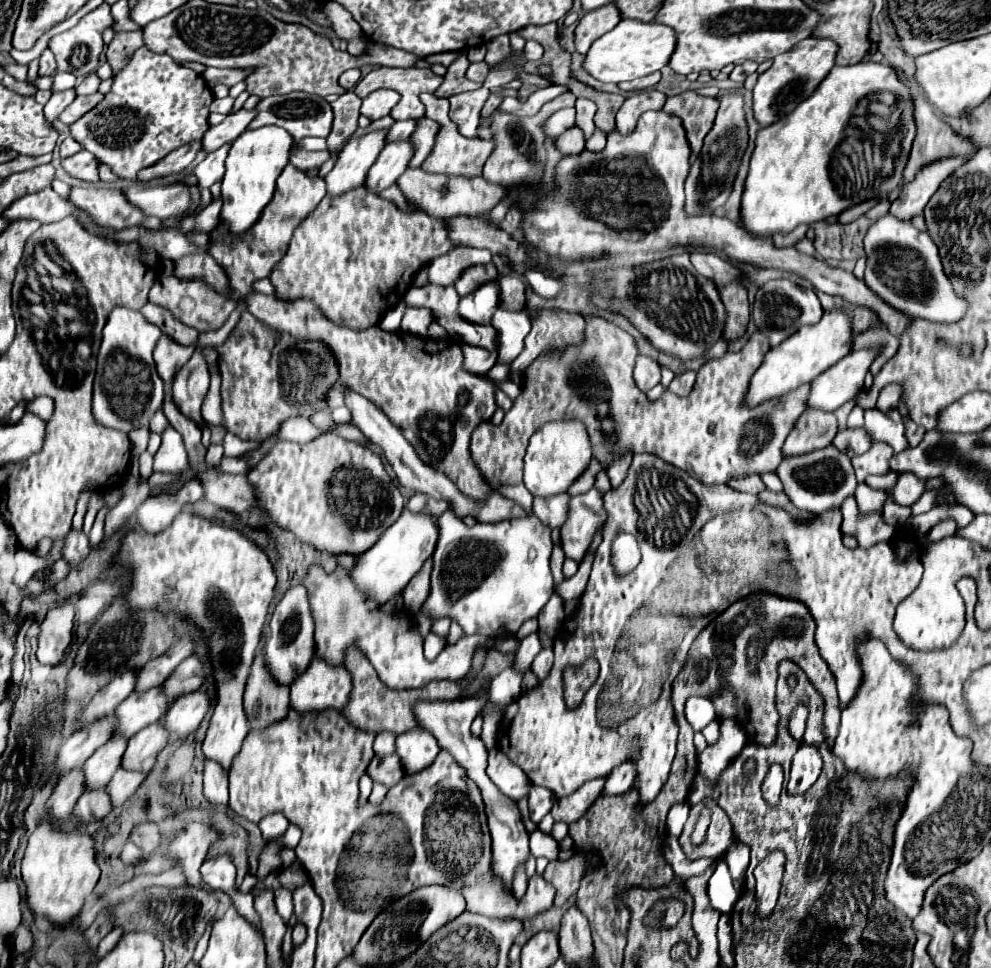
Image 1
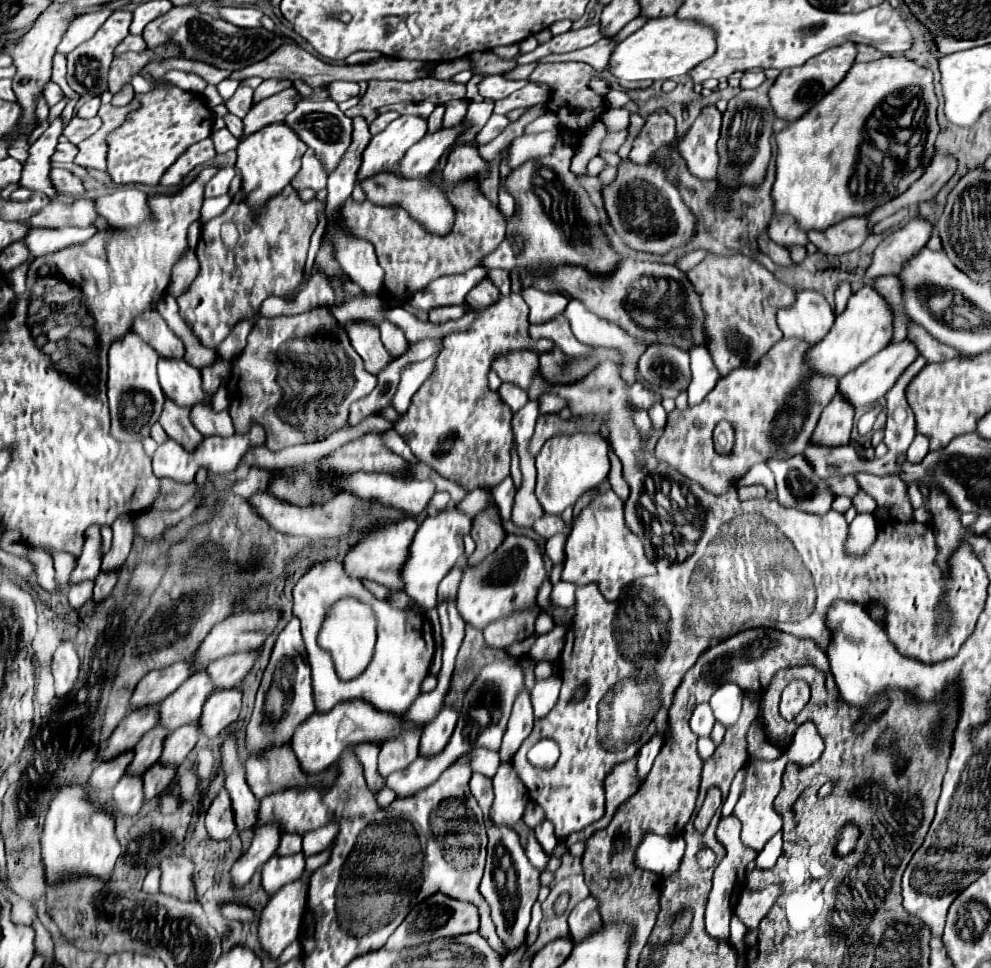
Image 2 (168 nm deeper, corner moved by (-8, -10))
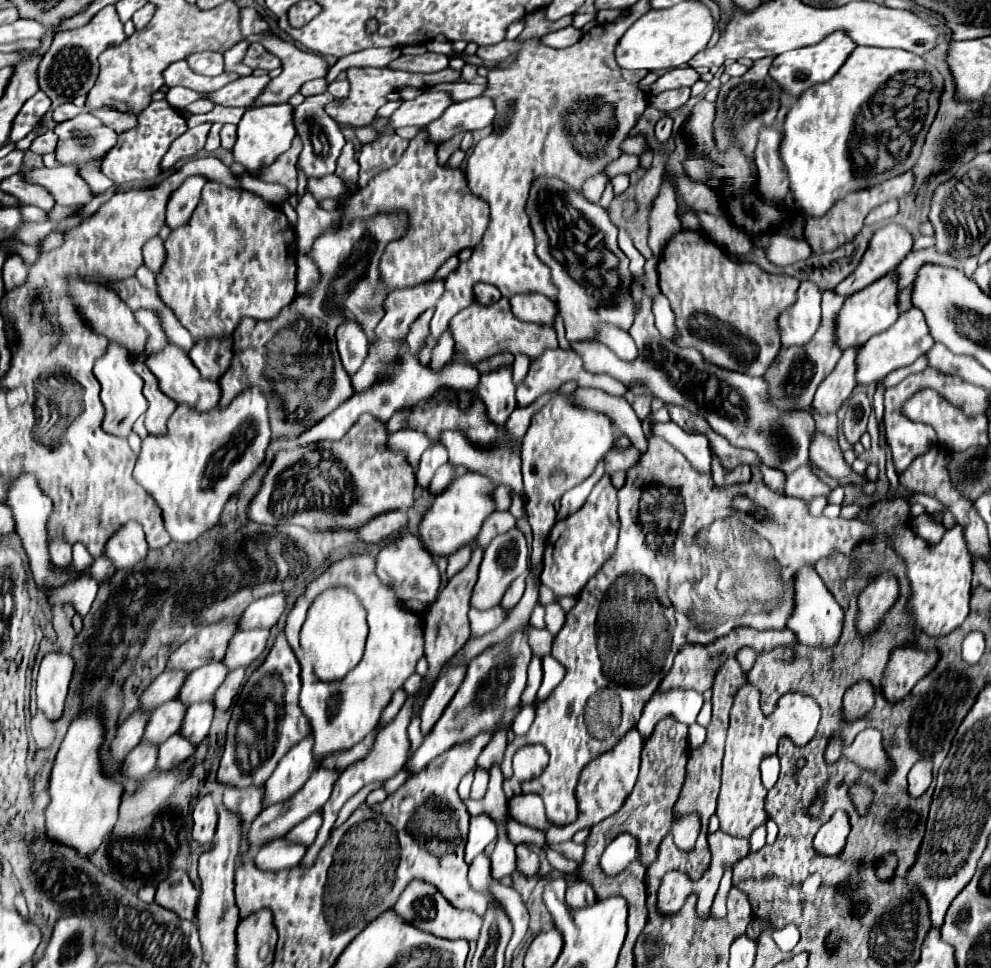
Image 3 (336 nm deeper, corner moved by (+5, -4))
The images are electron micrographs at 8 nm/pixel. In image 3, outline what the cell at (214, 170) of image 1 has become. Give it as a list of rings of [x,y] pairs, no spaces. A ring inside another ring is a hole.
[[[193,175],[185,179],[185,183],[171,193],[167,201],[167,211],[165,211],[165,225],[171,229],[177,229],[189,221],[193,209],[197,207],[197,201],[201,197],[201,189],[205,185],[205,177]]]

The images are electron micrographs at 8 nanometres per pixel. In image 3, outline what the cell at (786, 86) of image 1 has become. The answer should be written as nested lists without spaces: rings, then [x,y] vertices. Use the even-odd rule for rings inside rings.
[[[833,31],[831,35],[827,35],[823,41],[819,41],[817,45],[809,45],[809,47],[801,47],[801,49],[793,49],[787,53],[781,53],[779,57],[775,57],[773,65],[771,65],[771,77],[777,79],[777,83],[791,95],[799,97],[803,91],[807,91],[809,87],[817,85],[817,83],[825,83],[829,81],[839,67],[847,61],[847,57],[851,55],[851,51],[857,45],[851,41],[851,37],[845,31]]]

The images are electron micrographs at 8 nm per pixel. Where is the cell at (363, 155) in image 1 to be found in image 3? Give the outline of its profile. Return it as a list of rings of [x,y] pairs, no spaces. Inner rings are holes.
[[[423,91],[413,101],[403,101],[403,105],[391,115],[393,129],[415,125],[415,127],[427,127],[431,121],[439,119],[445,109],[453,105],[453,99],[447,91]]]

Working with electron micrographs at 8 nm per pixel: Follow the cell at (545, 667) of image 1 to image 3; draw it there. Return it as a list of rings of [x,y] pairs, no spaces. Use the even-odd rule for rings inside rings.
[[[523,705],[521,713],[517,715],[517,719],[515,719],[513,727],[511,727],[511,731],[513,731],[517,737],[519,737],[519,735],[525,735],[525,733],[529,731],[533,719],[535,719],[535,709],[533,709],[533,705]]]

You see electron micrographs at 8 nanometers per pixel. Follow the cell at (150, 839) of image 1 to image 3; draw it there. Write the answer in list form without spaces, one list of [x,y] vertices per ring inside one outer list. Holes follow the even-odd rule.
[[[181,873],[181,883],[169,885],[167,881],[161,881],[157,885],[157,895],[155,901],[177,913],[181,919],[193,919],[195,917],[195,903],[197,903],[197,889],[193,887],[191,879]]]

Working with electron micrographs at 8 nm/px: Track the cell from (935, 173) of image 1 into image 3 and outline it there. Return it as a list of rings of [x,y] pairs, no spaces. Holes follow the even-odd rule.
[[[893,223],[881,227],[873,235],[869,249],[865,251],[859,267],[845,281],[841,281],[835,287],[835,291],[843,297],[849,297],[865,289],[873,281],[877,281],[879,277],[883,277],[885,273],[895,271],[895,267],[911,251],[911,245],[913,245],[913,237],[903,227]]]

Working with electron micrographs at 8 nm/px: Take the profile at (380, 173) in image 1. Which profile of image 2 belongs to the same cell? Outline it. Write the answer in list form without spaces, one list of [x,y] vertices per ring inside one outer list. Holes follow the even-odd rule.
[[[460,123],[452,129],[442,129],[436,133],[424,135],[418,143],[414,143],[400,161],[400,173],[406,179],[426,177],[442,157],[442,153],[454,143],[454,139],[464,131],[466,125]]]

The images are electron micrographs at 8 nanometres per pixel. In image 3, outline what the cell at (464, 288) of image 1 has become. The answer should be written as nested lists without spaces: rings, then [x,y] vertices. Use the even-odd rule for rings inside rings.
[[[485,283],[477,285],[477,289],[475,289],[475,301],[477,301],[477,303],[481,303],[481,305],[491,305],[493,301],[499,301],[499,299],[501,299],[501,293],[499,293],[497,287],[485,285]]]

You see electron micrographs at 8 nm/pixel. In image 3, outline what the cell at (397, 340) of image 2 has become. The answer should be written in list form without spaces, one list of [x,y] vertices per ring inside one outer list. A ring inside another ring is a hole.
[[[427,281],[427,283],[421,283],[421,285],[409,287],[409,289],[393,289],[393,291],[389,291],[387,301],[385,301],[385,317],[381,319],[381,323],[375,329],[377,343],[369,347],[363,367],[351,377],[355,393],[361,393],[361,391],[369,389],[369,383],[375,381],[375,375],[385,367],[385,361],[389,361],[389,357],[395,357],[397,353],[403,351],[403,341],[405,341],[405,337],[409,333],[411,323],[421,313],[425,313],[427,309],[433,309],[437,305],[441,293],[443,293],[443,281]]]

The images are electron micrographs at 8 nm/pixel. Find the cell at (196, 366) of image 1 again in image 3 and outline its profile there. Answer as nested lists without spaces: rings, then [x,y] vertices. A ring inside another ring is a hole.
[[[233,337],[203,339],[193,345],[189,357],[205,379],[217,381],[231,365],[231,357],[233,357],[231,347],[233,347]]]

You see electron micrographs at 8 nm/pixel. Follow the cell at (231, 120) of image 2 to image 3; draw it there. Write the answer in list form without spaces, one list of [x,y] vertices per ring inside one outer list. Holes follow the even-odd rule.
[[[223,125],[223,129],[221,129],[221,147],[231,151],[233,145],[235,145],[235,137],[237,137],[235,125]]]

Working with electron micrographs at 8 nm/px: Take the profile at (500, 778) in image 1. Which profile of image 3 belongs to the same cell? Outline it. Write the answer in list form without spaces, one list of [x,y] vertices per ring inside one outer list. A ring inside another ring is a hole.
[[[481,813],[481,815],[473,817],[471,827],[469,827],[467,845],[465,845],[465,863],[471,865],[471,861],[479,853],[483,853],[495,839],[497,839],[497,827],[489,815]]]

